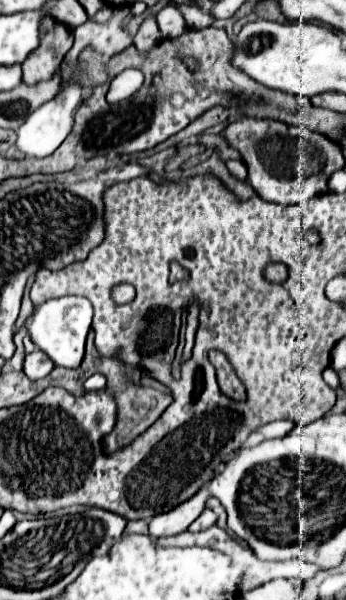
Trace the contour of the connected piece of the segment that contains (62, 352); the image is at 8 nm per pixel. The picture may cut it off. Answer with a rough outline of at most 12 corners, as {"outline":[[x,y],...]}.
{"outline":[[46,300],[26,322],[34,344],[64,368],[80,366],[92,304]]}

